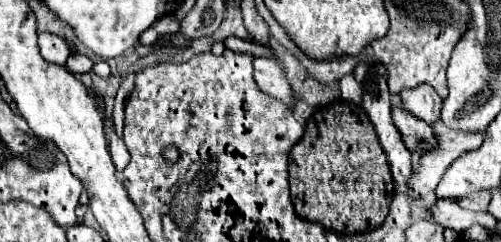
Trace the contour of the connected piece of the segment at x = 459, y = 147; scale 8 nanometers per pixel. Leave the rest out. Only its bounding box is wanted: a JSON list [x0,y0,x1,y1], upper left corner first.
[406,129,484,199]

